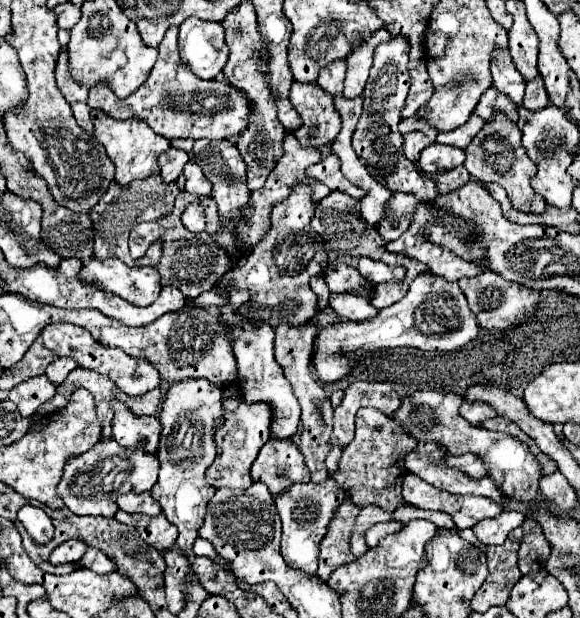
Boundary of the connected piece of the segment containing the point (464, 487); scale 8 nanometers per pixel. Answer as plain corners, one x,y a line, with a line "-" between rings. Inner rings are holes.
418,443
418,447
406,457
406,469
442,491
448,491
454,495
472,493
472,495
492,497
496,503
504,503
504,495
496,489
490,477
468,479
458,469
450,469
442,465
444,457
446,457
446,451
440,449
440,445

